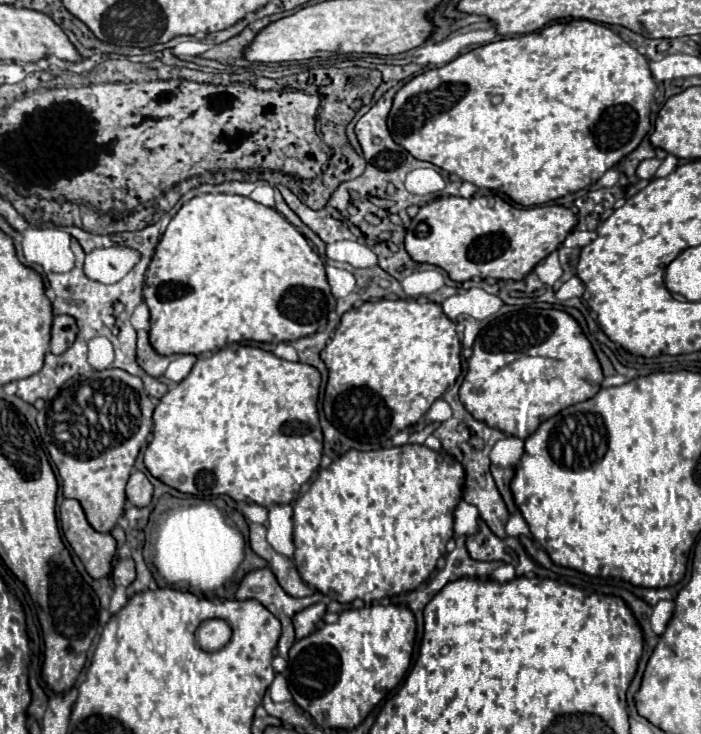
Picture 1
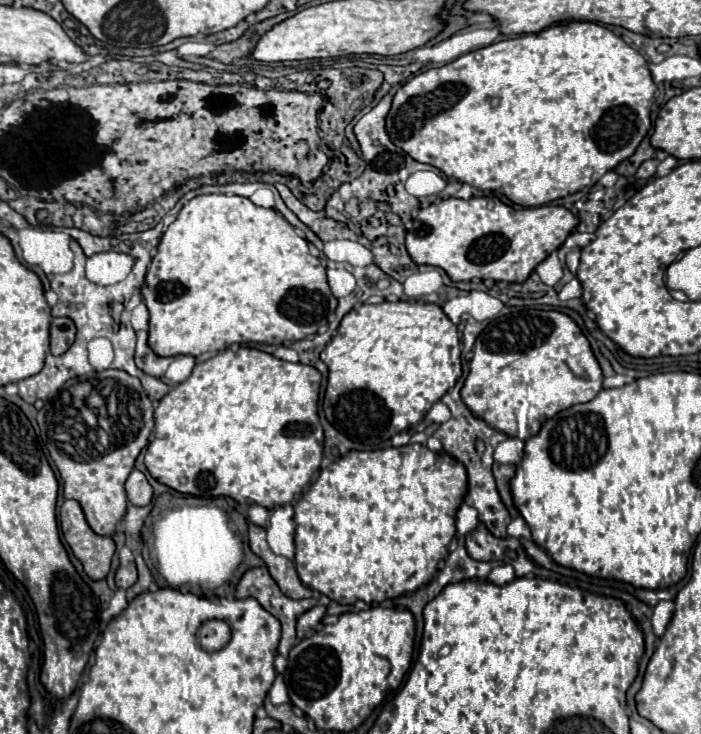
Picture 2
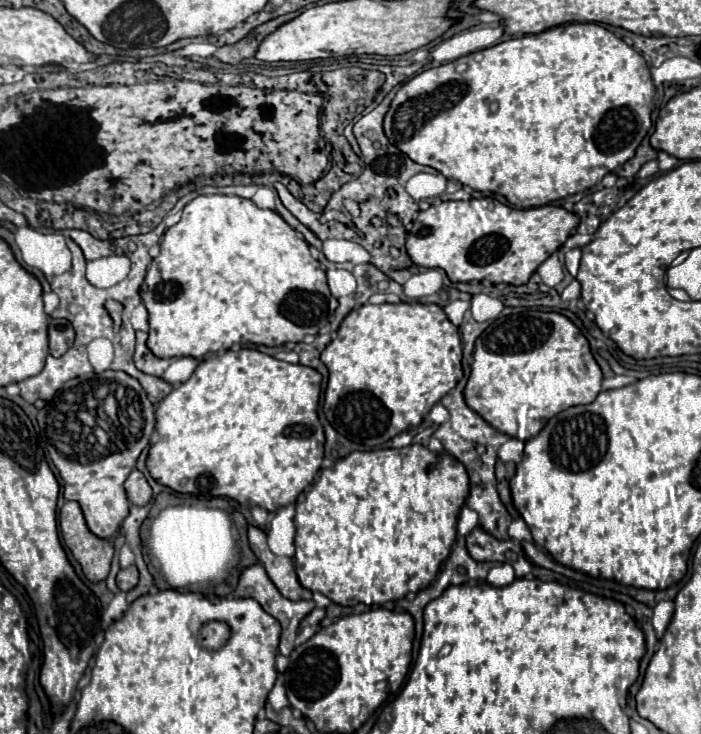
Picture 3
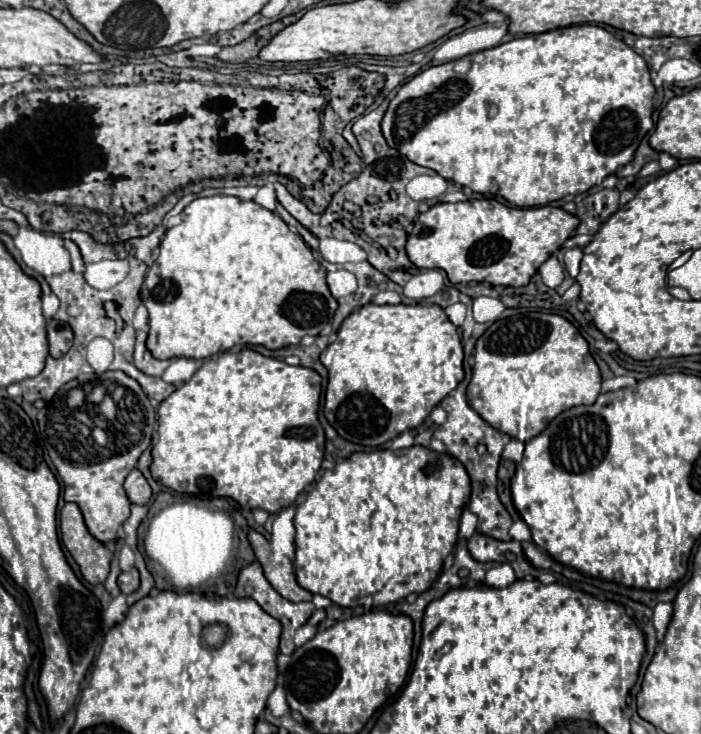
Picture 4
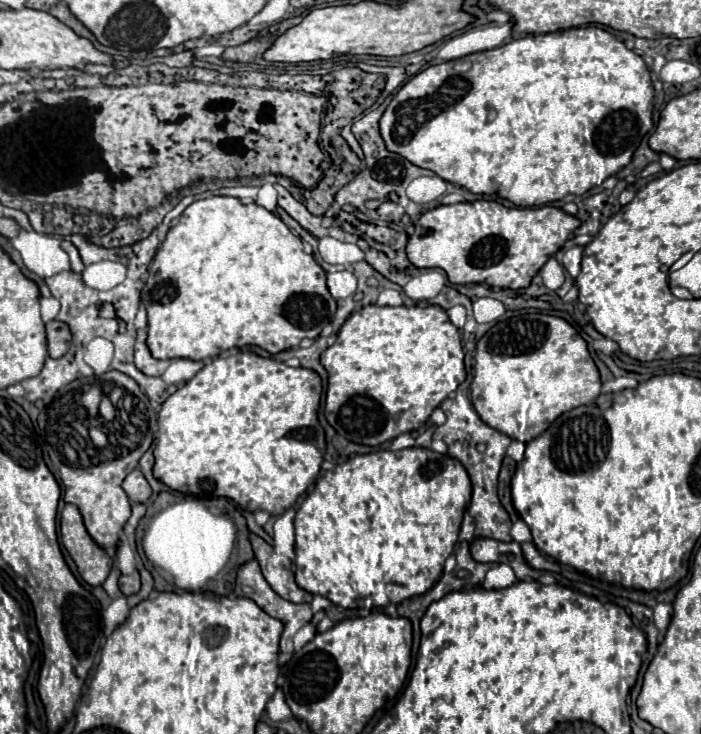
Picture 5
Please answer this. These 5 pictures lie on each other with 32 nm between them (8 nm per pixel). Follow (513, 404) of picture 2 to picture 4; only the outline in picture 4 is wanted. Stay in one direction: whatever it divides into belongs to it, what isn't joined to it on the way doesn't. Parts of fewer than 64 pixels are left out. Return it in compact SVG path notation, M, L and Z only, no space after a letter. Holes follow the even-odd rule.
M508 308L476 342L468 402L492 428L520 442L528 442L538 436L560 412L580 404L594 404L600 394L600 382L600 370L590 356L588 342L566 318L558 314L530 312L526 308Z

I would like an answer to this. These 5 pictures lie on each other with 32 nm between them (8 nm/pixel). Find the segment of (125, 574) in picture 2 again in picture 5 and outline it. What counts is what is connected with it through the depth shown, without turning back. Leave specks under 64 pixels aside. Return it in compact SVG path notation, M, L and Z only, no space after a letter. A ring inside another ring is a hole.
M134 570L128 576L120 576L120 582L118 584L120 584L120 590L122 590L124 596L132 596L132 594L136 594L140 590L140 576Z

